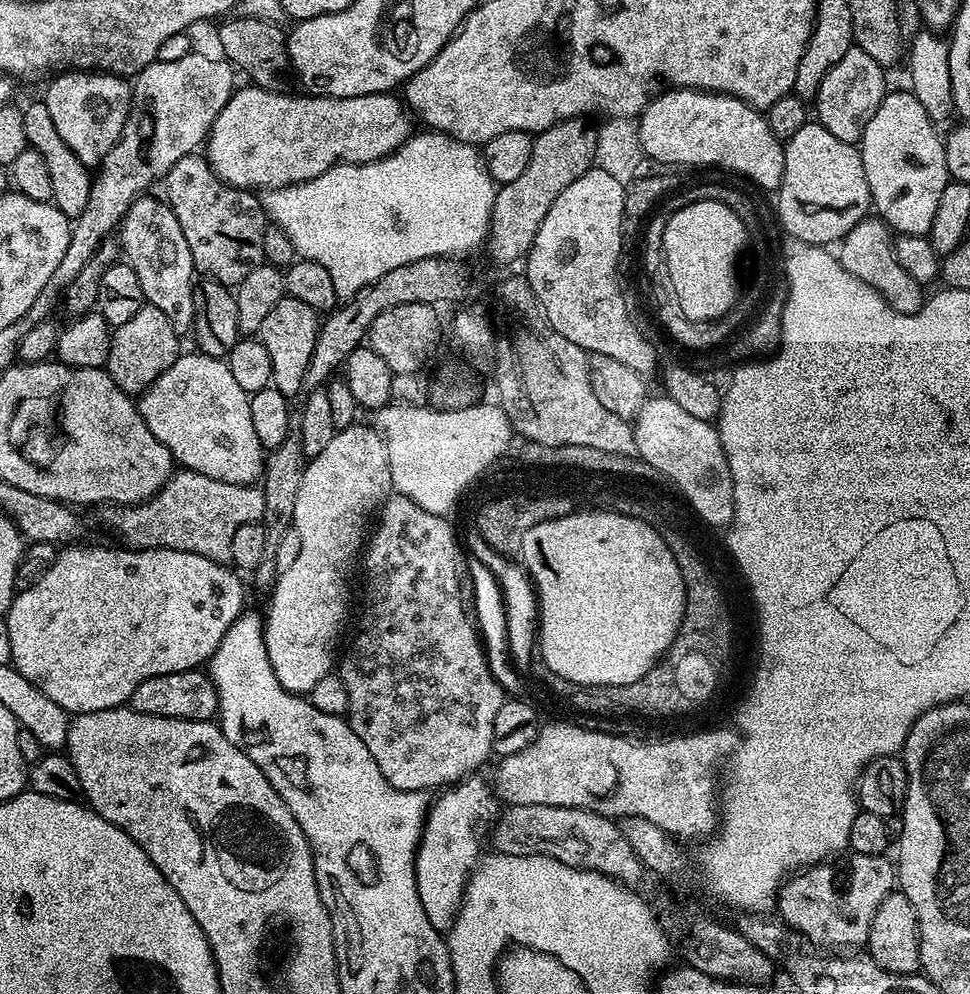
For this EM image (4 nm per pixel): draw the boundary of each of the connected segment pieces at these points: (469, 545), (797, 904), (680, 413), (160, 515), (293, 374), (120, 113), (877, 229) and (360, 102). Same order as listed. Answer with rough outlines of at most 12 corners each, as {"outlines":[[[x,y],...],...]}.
{"outlines":[[[478,529],[462,540],[502,589],[508,649],[517,669],[531,667],[538,596],[523,567],[496,552]],[[853,855],[780,885],[779,919],[824,950],[867,945],[897,887],[887,855]],[[645,400],[635,455],[705,525],[734,514],[728,455],[709,421]],[[189,468],[143,504],[108,506],[127,547],[231,561],[263,487]],[[287,294],[258,339],[271,387],[301,395],[321,313]],[[99,70],[42,93],[62,142],[89,166],[116,145],[132,84]],[[879,218],[839,241],[843,268],[886,303],[915,316],[925,289],[896,261]],[[237,87],[206,159],[230,188],[369,164],[413,135],[395,95]]]}

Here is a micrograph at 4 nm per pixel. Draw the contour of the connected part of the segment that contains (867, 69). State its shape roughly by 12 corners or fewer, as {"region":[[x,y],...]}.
{"region":[[853,46],[822,78],[815,119],[859,145],[886,69]]}

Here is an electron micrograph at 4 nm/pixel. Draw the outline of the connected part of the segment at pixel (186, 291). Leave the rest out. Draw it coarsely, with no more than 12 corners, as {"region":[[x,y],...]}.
{"region":[[138,196],[120,221],[145,301],[192,331],[192,261],[172,207]]}

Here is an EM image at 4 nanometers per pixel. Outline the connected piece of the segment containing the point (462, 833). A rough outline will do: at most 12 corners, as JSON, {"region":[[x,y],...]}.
{"region":[[473,774],[441,791],[416,848],[422,910],[444,934],[497,811]]}

